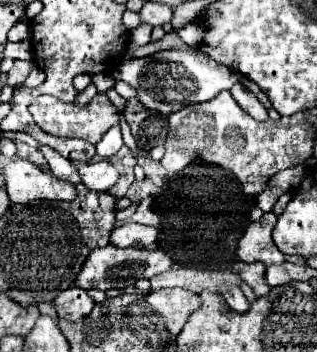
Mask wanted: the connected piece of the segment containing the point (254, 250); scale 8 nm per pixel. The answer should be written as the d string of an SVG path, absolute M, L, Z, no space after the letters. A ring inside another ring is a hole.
M264 213L260 221L250 223L238 241L238 257L246 263L260 261L264 265L284 263L284 255L272 241L272 229L276 225L274 213Z

